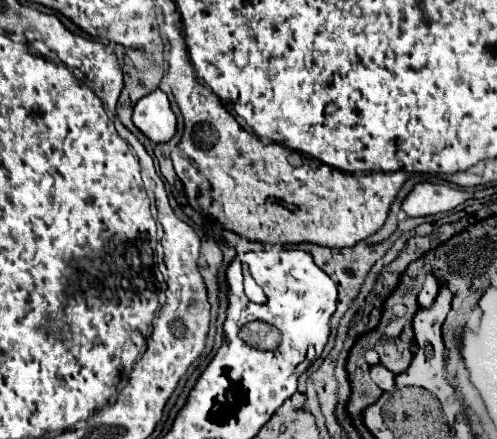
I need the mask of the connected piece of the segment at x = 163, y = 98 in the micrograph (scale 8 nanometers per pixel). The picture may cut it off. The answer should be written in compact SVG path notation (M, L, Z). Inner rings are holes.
M154 90L144 96L132 116L136 128L156 144L168 142L176 134L176 116L170 108L168 96L162 90Z

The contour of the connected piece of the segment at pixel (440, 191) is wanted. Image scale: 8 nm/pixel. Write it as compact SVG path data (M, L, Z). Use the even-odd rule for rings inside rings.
M420 182L404 198L400 210L410 218L432 216L432 214L438 214L438 212L450 212L456 206L464 204L466 200L476 198L478 192L466 192L462 188L452 188L452 186L444 186L444 184Z

